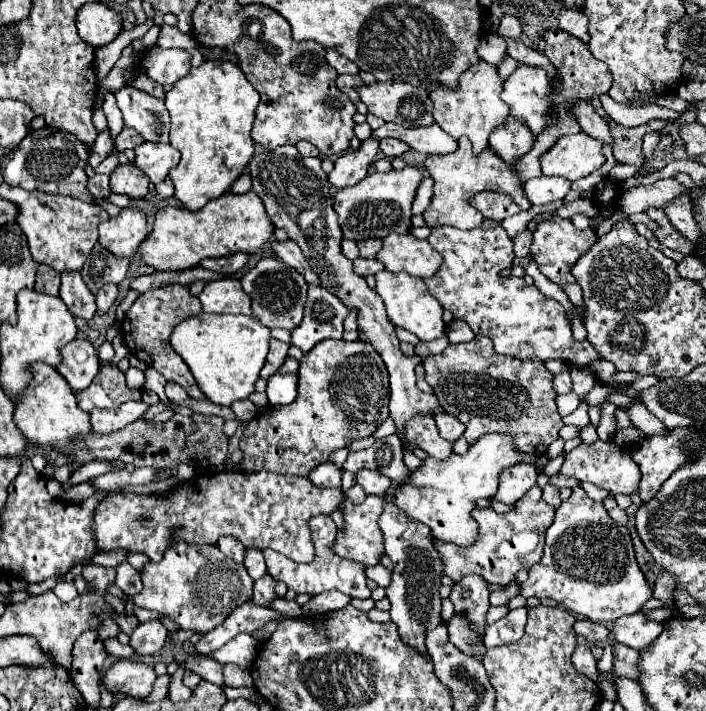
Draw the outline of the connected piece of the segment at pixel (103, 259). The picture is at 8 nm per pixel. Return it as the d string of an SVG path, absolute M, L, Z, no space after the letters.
M96 243L80 273L90 291L96 293L106 283L120 283L128 273L128 263L130 259L116 257L108 253L100 243Z

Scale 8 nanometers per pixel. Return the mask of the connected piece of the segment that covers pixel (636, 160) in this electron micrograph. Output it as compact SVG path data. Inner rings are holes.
M610 121L608 125L610 125L612 137L614 137L614 157L618 161L622 161L622 163L636 165L638 169L642 169L642 165L644 165L644 159L642 159L642 137L648 131L662 131L666 127L664 121L650 121L646 125L634 127L634 129L622 127L622 125L614 123L614 121Z

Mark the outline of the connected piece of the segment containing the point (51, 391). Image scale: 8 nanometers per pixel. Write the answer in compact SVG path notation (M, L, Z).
M36 363L36 365L30 365L30 369L32 369L32 381L28 389L24 389L24 393L20 393L20 397L16 397L14 401L16 405L14 423L18 425L22 435L34 443L68 449L70 437L90 433L88 413L78 409L72 389L68 389L68 383L64 381L64 377L56 373L52 365Z

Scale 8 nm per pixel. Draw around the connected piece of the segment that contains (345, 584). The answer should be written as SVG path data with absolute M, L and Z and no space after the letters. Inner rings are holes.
M316 517L310 521L310 529L312 529L312 539L314 539L314 547L316 547L316 557L312 563L308 565L298 565L292 559L272 551L272 549L264 549L264 557L266 557L266 567L268 573L276 579L276 581L284 581L290 589L294 589L296 593L308 593L308 595L318 595L322 591L328 589L338 589L346 595L350 595L352 599L368 599L370 597L370 589L366 587L366 575L364 575L364 567L360 563L336 557L336 553L332 553L332 541L336 539L336 525L330 517Z

